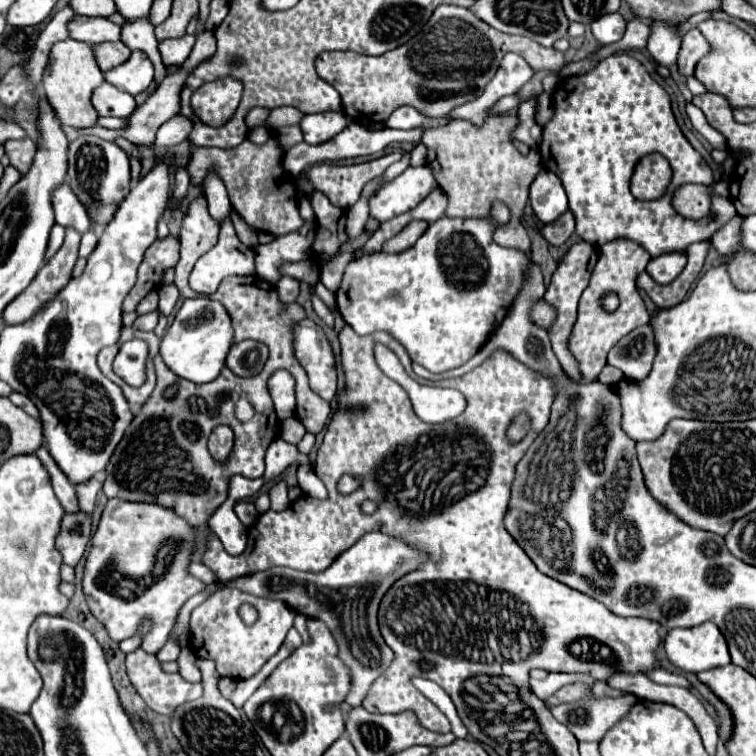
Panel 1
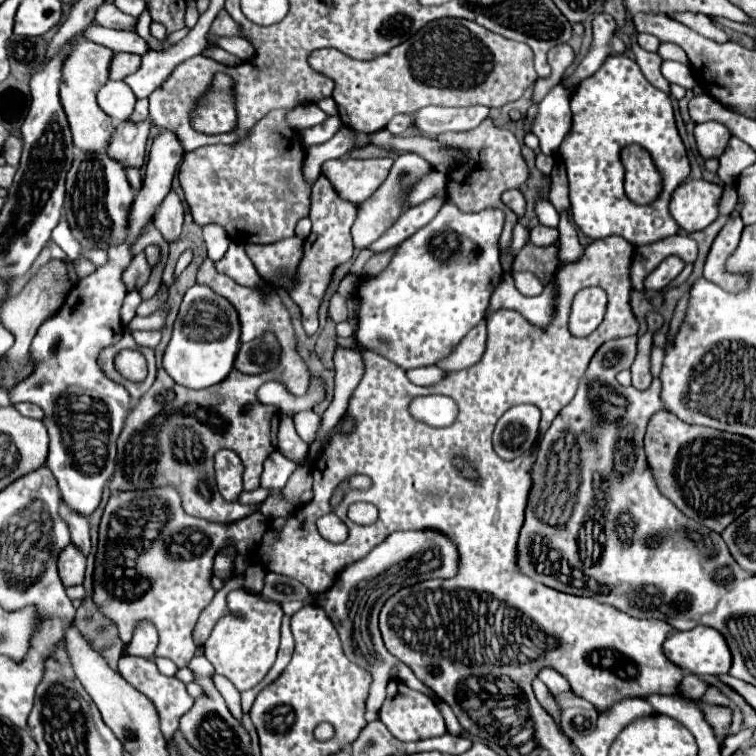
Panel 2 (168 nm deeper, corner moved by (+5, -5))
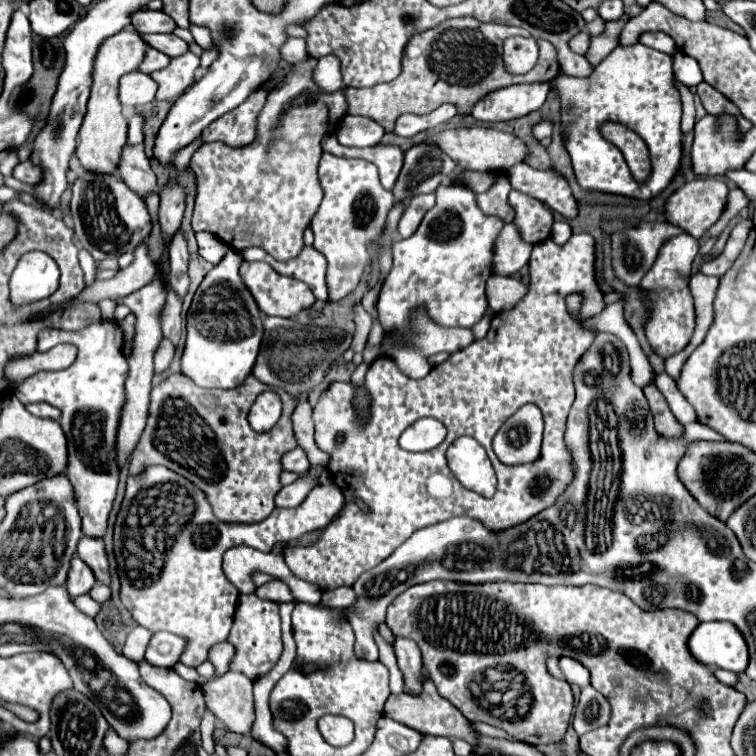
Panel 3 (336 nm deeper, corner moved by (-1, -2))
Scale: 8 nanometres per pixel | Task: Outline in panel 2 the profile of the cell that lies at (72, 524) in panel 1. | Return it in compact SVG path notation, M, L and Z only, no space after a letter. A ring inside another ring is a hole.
M68 545L58 557L58 571L64 587L82 585L86 573L86 557L74 545Z

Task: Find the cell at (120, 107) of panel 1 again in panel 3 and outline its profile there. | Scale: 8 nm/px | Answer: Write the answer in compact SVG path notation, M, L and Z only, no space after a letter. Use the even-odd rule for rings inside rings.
M130 72L120 78L118 100L122 106L136 108L148 104L154 100L154 94L156 94L156 82L148 74Z

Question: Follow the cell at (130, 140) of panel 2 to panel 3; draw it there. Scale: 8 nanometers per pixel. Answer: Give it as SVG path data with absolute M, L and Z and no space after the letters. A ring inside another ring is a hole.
M144 142L142 144L126 144L122 150L122 158L118 164L118 174L120 178L140 196L146 196L148 192L156 190L156 176L150 168L150 160L144 152Z

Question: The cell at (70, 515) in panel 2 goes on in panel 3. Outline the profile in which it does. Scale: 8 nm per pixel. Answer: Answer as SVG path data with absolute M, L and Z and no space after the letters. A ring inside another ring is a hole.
M82 536L78 546L76 546L76 554L92 568L92 572L94 572L98 582L110 584L110 578L108 578L108 560L106 560L106 554L104 554L102 538Z

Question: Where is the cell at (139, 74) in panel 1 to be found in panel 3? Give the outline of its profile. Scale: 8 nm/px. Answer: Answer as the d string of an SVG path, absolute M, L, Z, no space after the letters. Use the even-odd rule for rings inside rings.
M188 50L182 56L172 58L166 68L152 72L150 78L156 80L158 84L156 100L168 100L180 96L180 92L194 82L194 70L198 66L200 58Z

